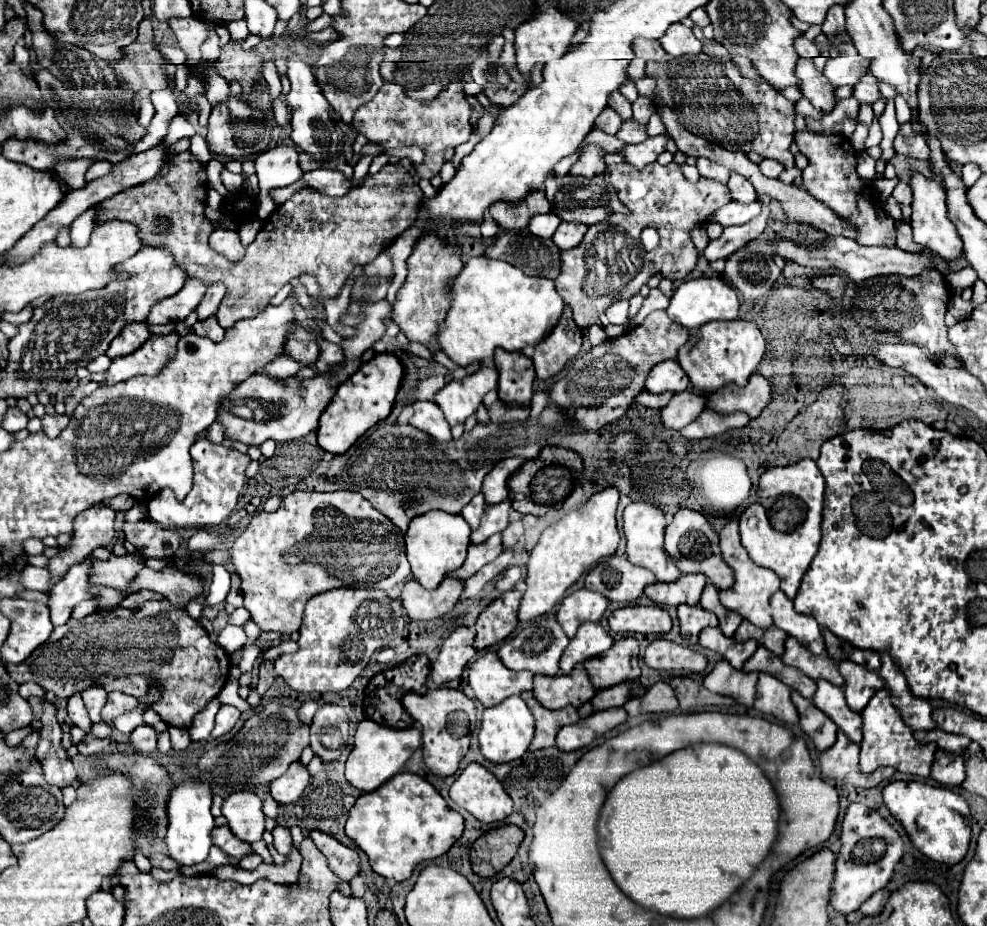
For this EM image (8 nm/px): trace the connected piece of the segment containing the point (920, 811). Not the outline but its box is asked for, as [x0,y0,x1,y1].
[884,780,970,864]

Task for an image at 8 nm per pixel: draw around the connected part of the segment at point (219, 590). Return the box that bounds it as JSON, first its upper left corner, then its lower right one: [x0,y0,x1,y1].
[206,564,230,608]

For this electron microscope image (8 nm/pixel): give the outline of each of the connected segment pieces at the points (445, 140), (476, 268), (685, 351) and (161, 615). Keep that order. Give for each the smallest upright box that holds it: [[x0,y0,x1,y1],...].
[[352,82,472,180],[438,256,564,366],[678,320,764,392],[4,608,232,728]]

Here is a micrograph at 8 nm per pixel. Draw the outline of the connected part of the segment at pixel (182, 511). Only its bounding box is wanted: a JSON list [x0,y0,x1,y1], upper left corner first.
[148,438,250,528]

